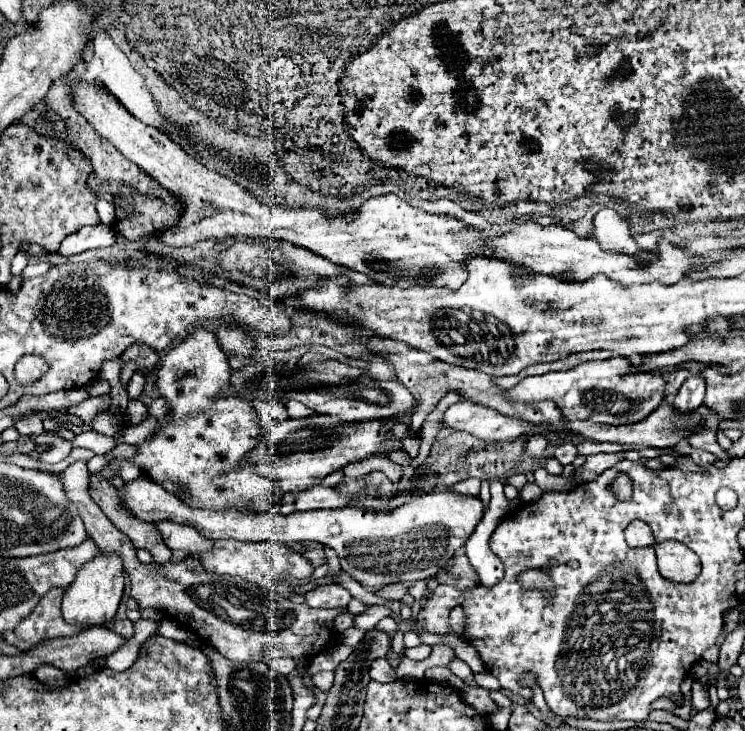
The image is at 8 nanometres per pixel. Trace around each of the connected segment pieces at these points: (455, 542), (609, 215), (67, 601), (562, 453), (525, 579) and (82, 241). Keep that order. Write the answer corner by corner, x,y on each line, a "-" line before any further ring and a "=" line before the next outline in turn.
138,476
132,482
124,482
118,490
120,506
138,516
142,522
164,522
172,520
176,524
188,524
196,528
202,536
218,540
232,538
240,542
318,542
336,550
342,570
348,572
368,590
378,590
386,584
402,582
410,584
416,580
426,580
436,576
446,562
462,548
470,538
476,524
484,514
480,498
470,498
456,494
452,490
442,490
438,494
424,494
412,502
406,502
388,512
374,512
364,508
334,508
334,510
306,510
288,516
272,512
240,512
240,510
204,510
192,508
178,500
168,490
162,490
148,476
=
604,208
596,214
592,238
598,240
598,244
606,252
634,254
634,258
638,258
638,262
642,262
642,250
634,242
626,218
612,208
=
100,554
92,558
82,570
76,574
74,582
66,588
62,600
62,616
66,622
80,624
84,628
106,624
114,618
124,592
124,574
122,574
122,560
114,554
=
562,444
562,446
556,448
554,456
556,456
556,460
558,460
562,466
566,466
566,464
572,464
572,462
574,462
574,458
578,456
578,450
576,450
576,446
572,446
572,444
=
528,570
528,572
524,572
520,582
526,588
532,588
532,586
540,588
540,590
550,590
552,588
552,580
546,574
542,574
542,570
=
96,224
90,228
82,228
82,230
74,232
72,236
66,236
64,242
60,244
58,252
62,256
72,256
72,254
80,254
90,248
112,246
114,242
116,242
116,232
112,232
112,228
108,224

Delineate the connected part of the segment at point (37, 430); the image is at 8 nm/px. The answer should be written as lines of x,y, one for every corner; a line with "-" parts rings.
30,414
30,416
24,416
24,418
18,418
14,420
12,424
20,434
24,436
30,436
30,434
44,434
44,426
42,426
42,418
38,414

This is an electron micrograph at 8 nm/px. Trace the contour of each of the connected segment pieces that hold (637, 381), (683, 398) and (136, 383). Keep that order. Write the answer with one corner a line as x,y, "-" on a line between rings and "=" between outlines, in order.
610,358
600,362
584,362
566,372
550,372
544,376
528,376
512,390
508,398
512,402
542,402
554,400
568,420
590,420
596,424
634,424
654,412
664,400
664,378
656,372
628,374
628,358
=
696,374
696,376
690,376
682,388
678,390
672,406
676,406
678,412
692,412
696,410
698,406
702,406
702,400
704,400
704,380
=
134,372
132,380
130,380
130,386
128,386
128,396
130,398
140,398
142,388
144,388
144,382
146,382
144,374
142,372

